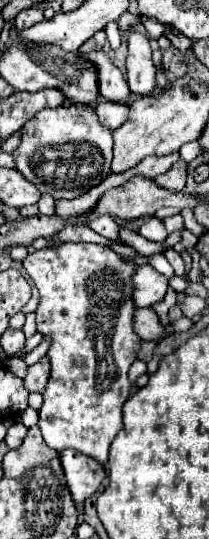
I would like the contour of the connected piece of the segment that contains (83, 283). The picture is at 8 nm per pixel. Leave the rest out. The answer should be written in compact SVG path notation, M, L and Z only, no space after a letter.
M87 242L37 250L23 260L23 266L41 294L41 302L35 312L37 330L51 338L51 348L47 352L51 360L51 378L43 390L43 406L39 410L43 440L57 452L73 448L101 464L107 464L109 446L115 434L123 428L121 408L131 394L127 370L135 362L141 342L141 338L133 332L135 306L131 300L131 276L137 266L123 262L117 252L107 246Z

